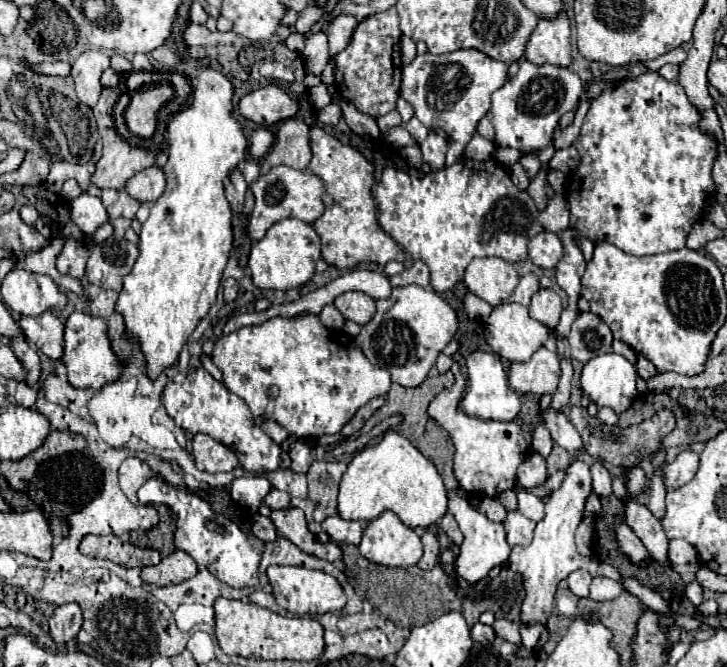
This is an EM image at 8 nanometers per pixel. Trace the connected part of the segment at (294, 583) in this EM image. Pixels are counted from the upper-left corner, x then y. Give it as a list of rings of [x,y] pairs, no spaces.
[[[272,565],[266,571],[270,585],[274,587],[274,597],[280,607],[296,615],[322,615],[328,611],[340,611],[346,605],[346,593],[336,577],[314,571],[306,567],[290,567],[290,565]]]

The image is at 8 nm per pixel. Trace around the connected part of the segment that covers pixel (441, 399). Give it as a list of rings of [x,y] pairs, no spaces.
[[[458,363],[452,365],[452,373],[456,377],[456,383],[434,397],[434,401],[428,407],[428,415],[436,419],[452,437],[452,443],[456,447],[454,475],[458,483],[462,485],[462,489],[474,495],[498,497],[502,491],[514,489],[516,469],[520,461],[524,461],[530,455],[530,447],[526,439],[522,437],[520,425],[514,421],[502,423],[502,425],[488,425],[488,421],[464,415],[464,411],[460,411],[460,399],[464,397],[466,379]]]

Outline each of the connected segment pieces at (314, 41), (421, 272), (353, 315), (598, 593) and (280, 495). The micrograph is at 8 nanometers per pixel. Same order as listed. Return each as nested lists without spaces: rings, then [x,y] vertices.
[[[324,31],[312,33],[306,39],[306,47],[301,53],[306,71],[320,75],[330,59],[328,55],[328,36]]]
[[[416,261],[412,267],[404,269],[400,275],[390,277],[390,283],[394,287],[406,287],[406,285],[420,285],[420,287],[428,287],[428,267],[422,261]]]
[[[358,291],[338,295],[334,299],[334,307],[342,313],[344,323],[345,319],[350,319],[350,321],[356,321],[358,325],[366,325],[376,313],[376,301]]]
[[[596,577],[592,579],[590,585],[590,599],[594,601],[608,601],[608,599],[616,599],[620,595],[622,585],[614,579],[606,579],[606,577]]]
[[[272,489],[264,503],[270,507],[270,509],[286,509],[290,505],[290,495],[286,491],[278,491],[278,489]]]

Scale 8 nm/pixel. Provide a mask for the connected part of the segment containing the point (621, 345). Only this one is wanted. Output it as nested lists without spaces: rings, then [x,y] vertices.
[[[614,339],[614,343],[612,343],[612,349],[616,351],[616,353],[620,353],[620,355],[624,355],[630,363],[636,363],[636,353],[624,343],[624,341],[620,341],[620,339]]]

